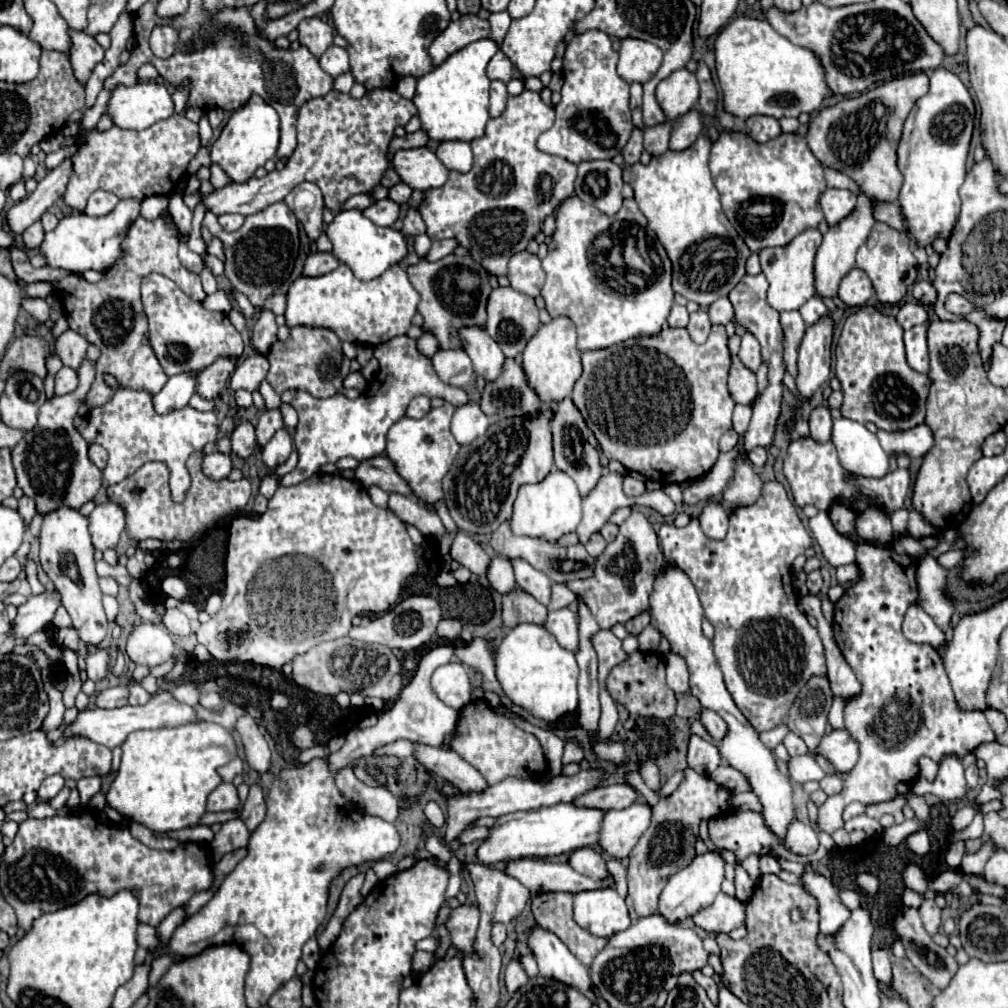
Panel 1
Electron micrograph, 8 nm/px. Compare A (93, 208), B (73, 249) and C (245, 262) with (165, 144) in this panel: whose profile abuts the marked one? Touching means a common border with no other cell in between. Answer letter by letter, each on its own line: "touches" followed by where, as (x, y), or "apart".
A: touches (98, 190)
B: touches (130, 198)
C: apart

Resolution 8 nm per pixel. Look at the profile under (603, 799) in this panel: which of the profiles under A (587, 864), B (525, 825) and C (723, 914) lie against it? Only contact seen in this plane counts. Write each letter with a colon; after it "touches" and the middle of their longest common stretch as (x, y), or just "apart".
A: apart
B: touches (589, 806)
C: apart

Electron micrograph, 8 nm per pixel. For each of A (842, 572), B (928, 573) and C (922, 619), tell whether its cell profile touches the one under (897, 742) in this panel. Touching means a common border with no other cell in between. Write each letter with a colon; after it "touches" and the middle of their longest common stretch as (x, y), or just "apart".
A: touches (858, 572)
B: touches (916, 581)
C: touches (903, 633)

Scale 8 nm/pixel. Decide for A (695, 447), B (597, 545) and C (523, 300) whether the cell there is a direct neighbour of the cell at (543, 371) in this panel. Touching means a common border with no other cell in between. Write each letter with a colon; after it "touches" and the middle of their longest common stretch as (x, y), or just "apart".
A: touches (579, 375)
B: apart
C: touches (528, 340)

